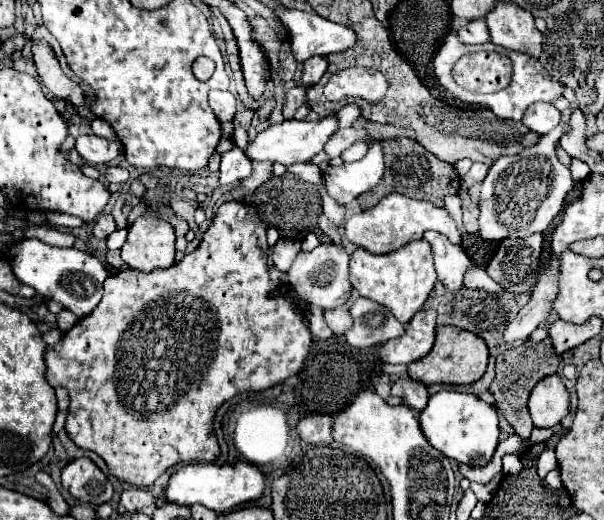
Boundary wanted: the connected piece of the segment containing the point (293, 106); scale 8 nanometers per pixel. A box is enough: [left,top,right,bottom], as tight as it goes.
[283,87,305,119]

